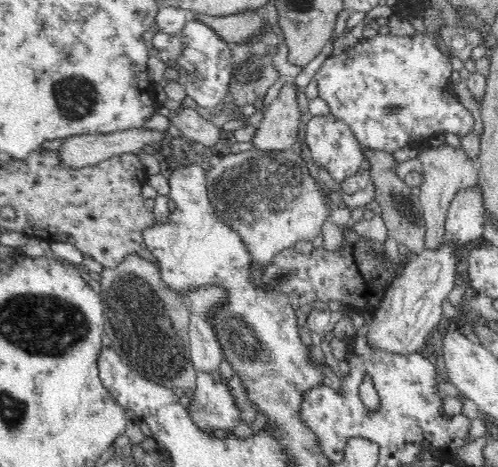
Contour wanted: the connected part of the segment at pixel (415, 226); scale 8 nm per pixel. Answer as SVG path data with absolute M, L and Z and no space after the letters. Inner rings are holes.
M362 146L364 159L367 159L371 170L371 183L375 186L375 200L381 206L381 217L387 227L387 234L400 244L404 244L414 255L424 251L424 236L426 236L426 223L419 195L415 195L404 180L396 174L398 163L394 161L392 153L384 150L372 150Z

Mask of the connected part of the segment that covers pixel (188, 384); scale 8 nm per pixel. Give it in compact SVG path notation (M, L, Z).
M128 254L114 268L104 268L96 278L101 286L100 301L102 301L102 308L104 308L102 310L104 332L124 364L149 382L168 388L178 387L194 390L196 386L194 381L195 367L188 354L191 312L184 293L170 289L160 277L160 267L136 254Z

